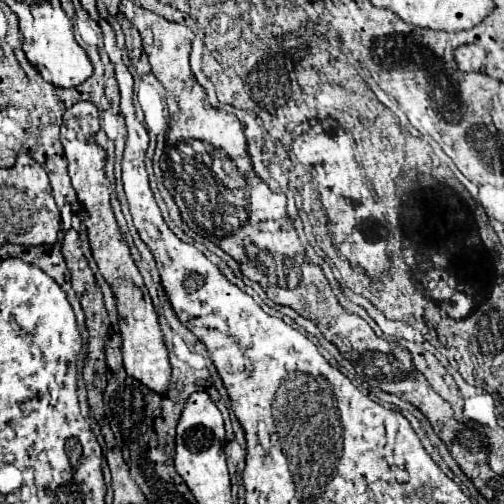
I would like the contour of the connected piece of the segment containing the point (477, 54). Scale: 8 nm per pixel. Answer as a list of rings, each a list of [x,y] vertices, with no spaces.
[[[460,45],[454,55],[456,55],[458,69],[464,73],[482,71],[486,63],[486,51],[480,45]]]

